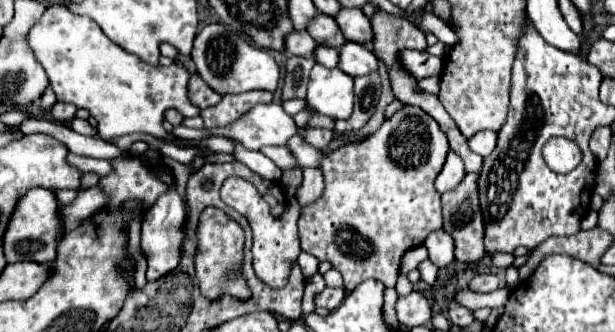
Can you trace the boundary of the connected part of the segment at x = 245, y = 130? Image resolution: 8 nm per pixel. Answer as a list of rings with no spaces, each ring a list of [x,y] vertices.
[[[268,103],[268,105],[252,107],[252,111],[246,111],[244,115],[240,115],[240,119],[236,119],[236,123],[230,123],[228,127],[216,127],[208,131],[208,129],[188,129],[188,127],[178,126],[174,127],[171,133],[188,141],[202,141],[208,137],[226,137],[242,143],[246,149],[258,151],[264,145],[286,145],[286,141],[298,133],[298,127],[294,125],[294,119],[282,109],[280,103]]]

